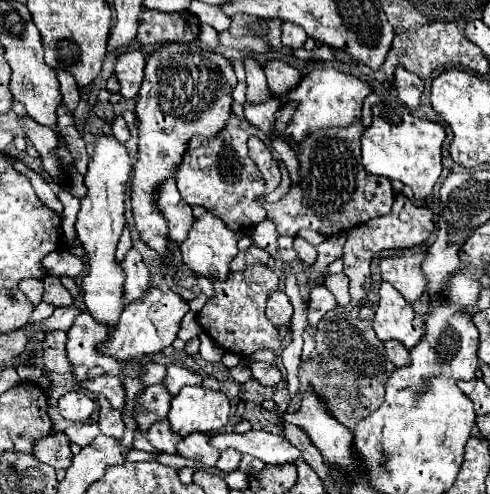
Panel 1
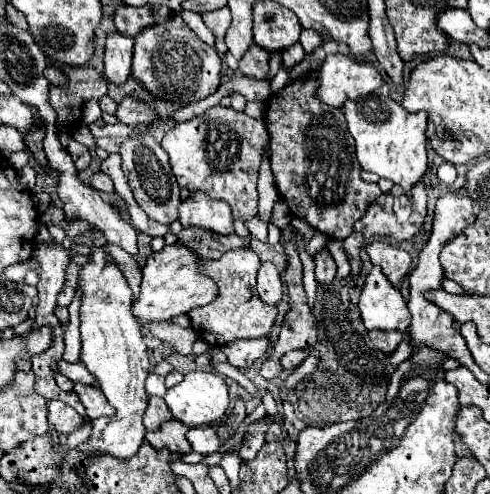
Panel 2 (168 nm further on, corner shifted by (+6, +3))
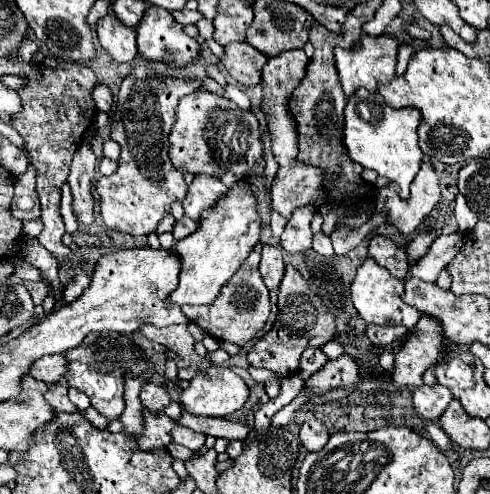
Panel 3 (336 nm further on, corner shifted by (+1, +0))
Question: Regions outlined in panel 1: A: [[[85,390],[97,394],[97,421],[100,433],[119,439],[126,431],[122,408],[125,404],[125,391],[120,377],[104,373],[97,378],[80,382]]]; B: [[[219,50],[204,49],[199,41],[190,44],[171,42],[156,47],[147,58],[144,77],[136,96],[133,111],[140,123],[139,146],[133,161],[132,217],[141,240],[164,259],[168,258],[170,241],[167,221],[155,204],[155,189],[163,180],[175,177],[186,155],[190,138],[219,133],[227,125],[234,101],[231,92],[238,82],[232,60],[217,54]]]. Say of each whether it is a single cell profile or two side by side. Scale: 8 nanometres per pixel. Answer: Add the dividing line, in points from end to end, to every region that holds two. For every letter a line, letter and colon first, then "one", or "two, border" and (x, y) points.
A: two, border (98, 395), (101, 394), (112, 407), (121, 411)
B: one

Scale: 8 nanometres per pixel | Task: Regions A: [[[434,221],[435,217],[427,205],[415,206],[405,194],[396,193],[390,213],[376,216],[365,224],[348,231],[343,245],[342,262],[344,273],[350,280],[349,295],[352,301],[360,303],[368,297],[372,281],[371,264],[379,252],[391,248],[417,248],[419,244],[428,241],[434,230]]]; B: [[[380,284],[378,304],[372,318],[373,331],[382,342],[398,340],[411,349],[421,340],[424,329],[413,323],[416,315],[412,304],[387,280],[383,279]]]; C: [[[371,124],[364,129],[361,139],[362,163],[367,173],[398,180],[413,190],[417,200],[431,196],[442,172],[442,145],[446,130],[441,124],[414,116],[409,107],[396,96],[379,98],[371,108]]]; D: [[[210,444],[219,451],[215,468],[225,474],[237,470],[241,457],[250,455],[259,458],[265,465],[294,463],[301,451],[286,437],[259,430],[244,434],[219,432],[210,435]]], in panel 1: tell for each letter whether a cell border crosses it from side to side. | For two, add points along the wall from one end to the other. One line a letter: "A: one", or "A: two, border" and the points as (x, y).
A: one
B: one
C: one
D: two, border (219, 452), (231, 447), (243, 455)

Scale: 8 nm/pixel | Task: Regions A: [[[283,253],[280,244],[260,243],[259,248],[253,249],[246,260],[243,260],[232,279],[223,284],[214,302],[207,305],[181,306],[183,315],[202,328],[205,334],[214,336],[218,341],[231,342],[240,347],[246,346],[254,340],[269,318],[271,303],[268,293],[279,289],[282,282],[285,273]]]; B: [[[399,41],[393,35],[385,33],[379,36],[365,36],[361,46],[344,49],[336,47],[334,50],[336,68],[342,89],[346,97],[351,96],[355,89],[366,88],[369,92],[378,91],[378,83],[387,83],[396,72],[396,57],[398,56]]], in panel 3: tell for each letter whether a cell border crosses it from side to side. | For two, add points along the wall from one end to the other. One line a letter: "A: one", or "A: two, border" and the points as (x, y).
A: two, border (259, 247), (260, 259), (258, 270), (264, 285), (269, 290)
B: one

